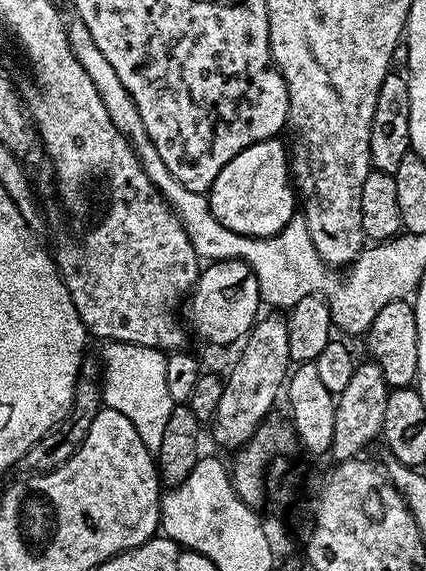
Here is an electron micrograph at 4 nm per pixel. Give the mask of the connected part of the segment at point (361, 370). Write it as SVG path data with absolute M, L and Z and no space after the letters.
M365 360L356 365L353 377L345 390L338 393L334 408L333 442L330 457L336 463L356 459L374 439L383 431L384 414L390 388L381 374L380 367L372 360Z

